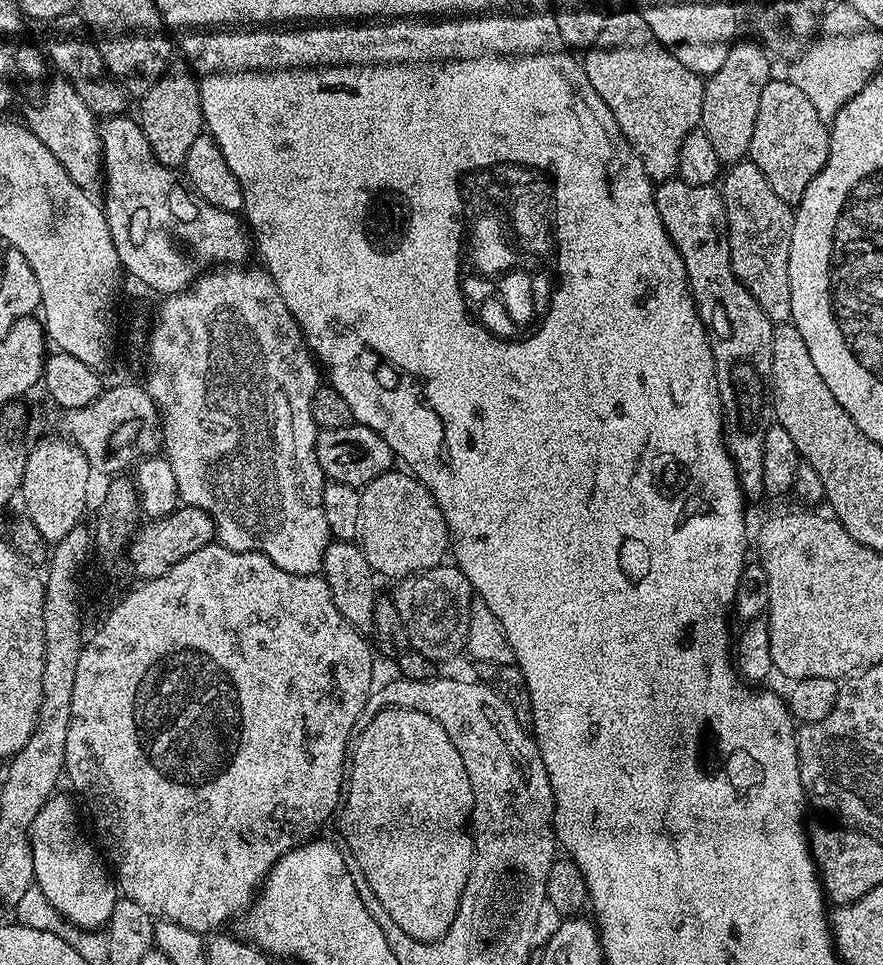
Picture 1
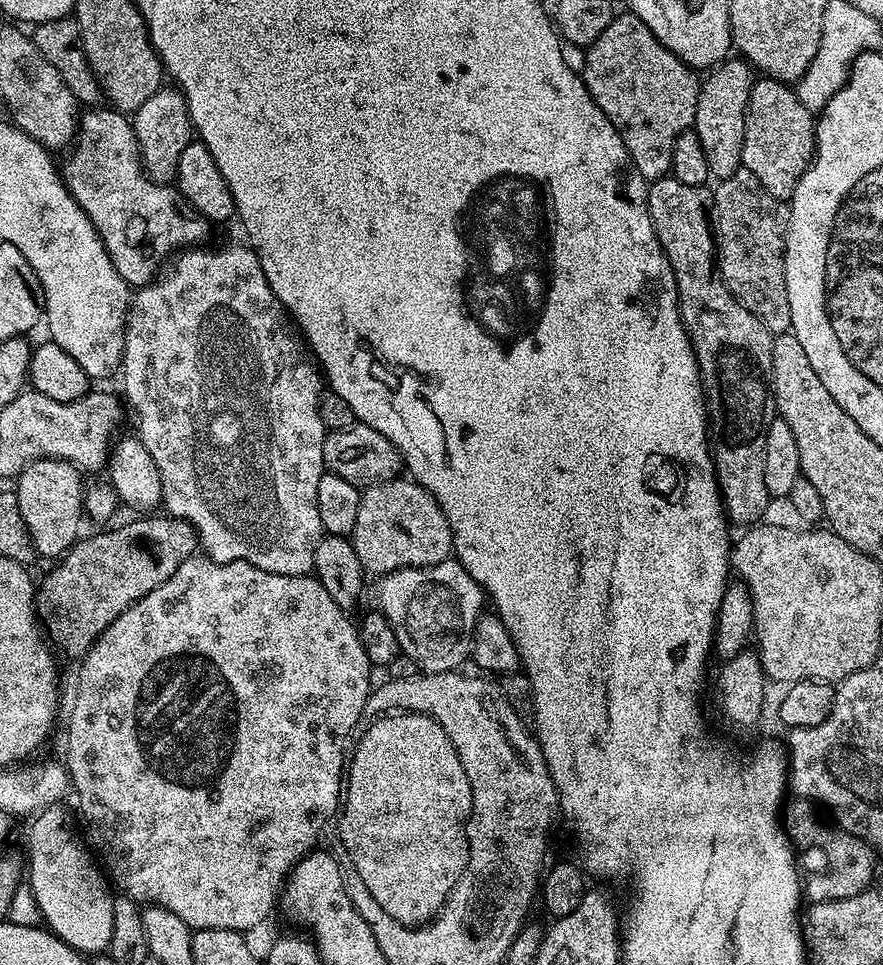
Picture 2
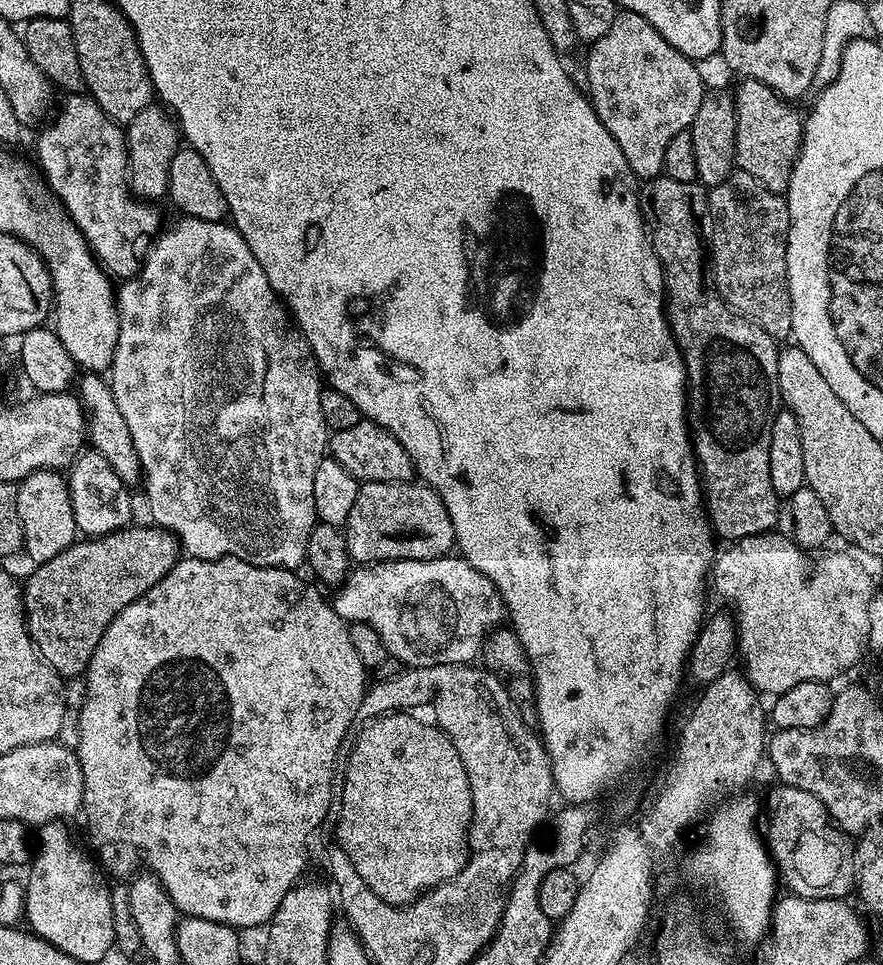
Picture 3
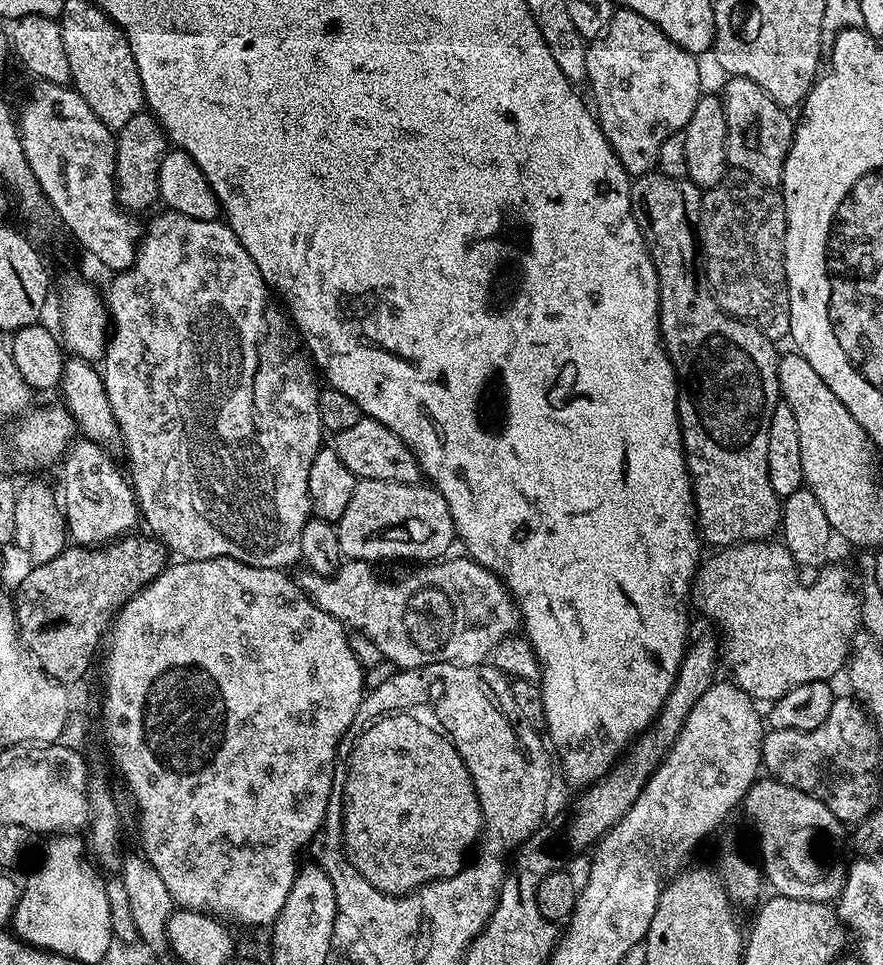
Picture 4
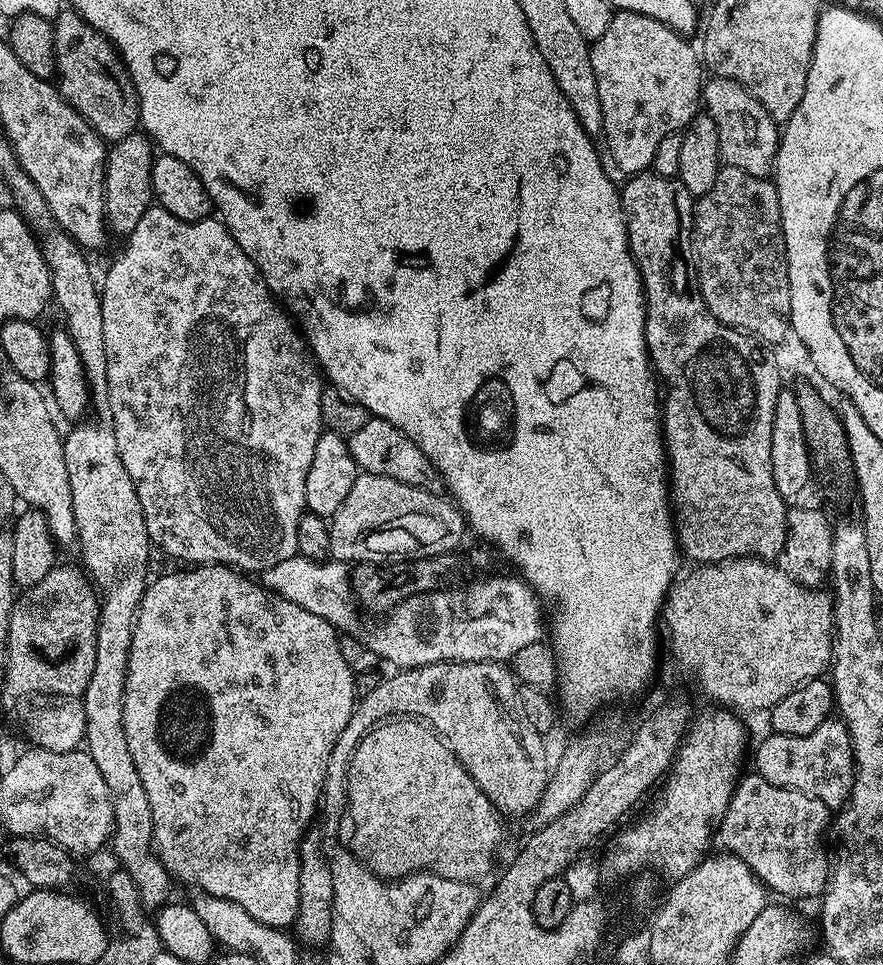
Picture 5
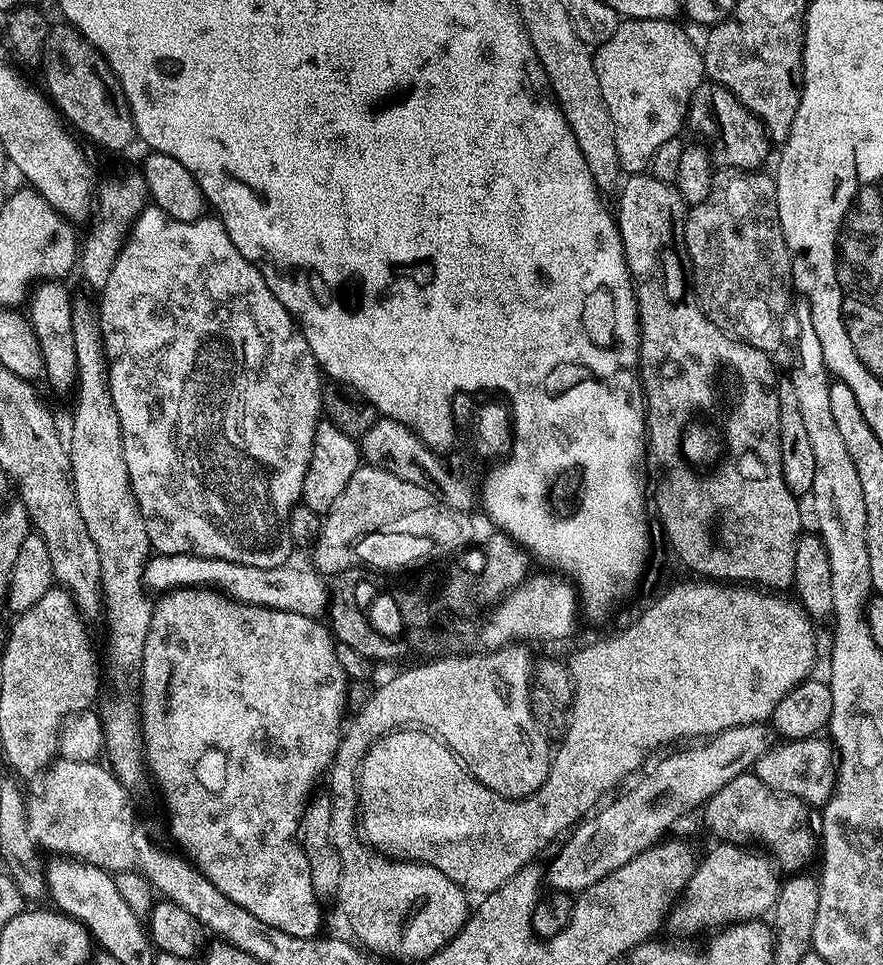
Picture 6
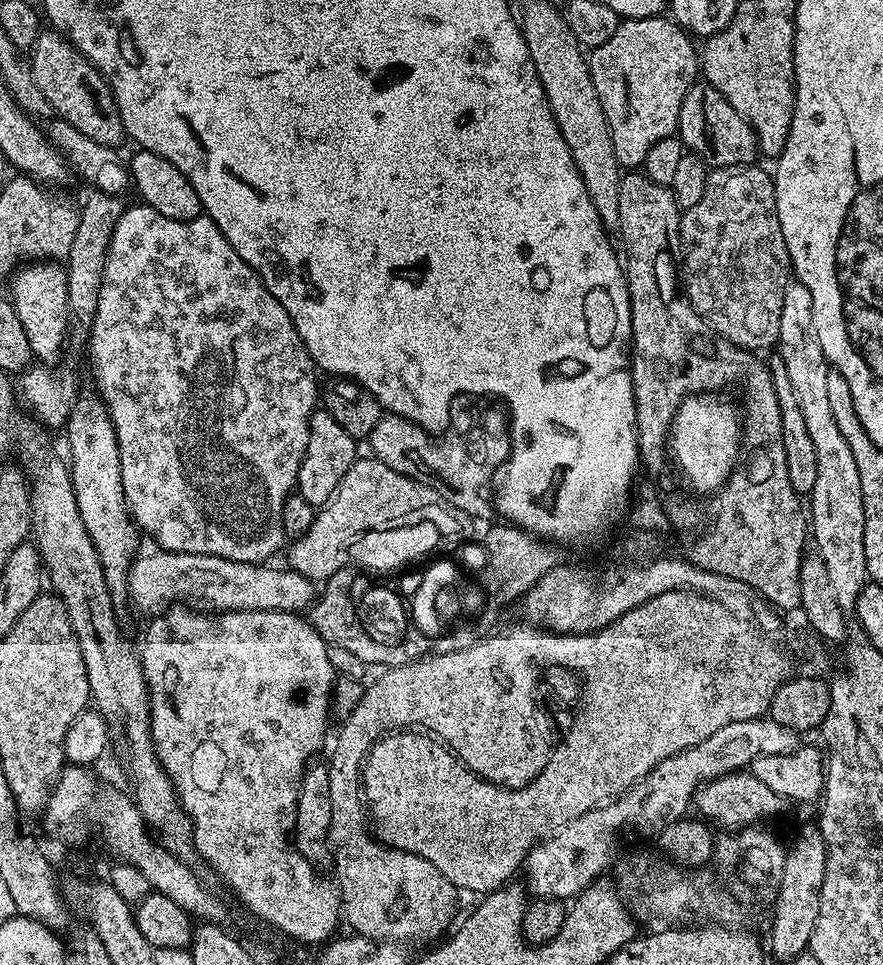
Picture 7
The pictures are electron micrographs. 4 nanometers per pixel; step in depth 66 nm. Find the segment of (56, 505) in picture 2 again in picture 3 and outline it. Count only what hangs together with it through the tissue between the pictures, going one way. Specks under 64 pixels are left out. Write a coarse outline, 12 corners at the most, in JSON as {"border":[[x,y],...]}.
{"border":[[59,471],[19,481],[16,509],[33,565],[76,543]]}

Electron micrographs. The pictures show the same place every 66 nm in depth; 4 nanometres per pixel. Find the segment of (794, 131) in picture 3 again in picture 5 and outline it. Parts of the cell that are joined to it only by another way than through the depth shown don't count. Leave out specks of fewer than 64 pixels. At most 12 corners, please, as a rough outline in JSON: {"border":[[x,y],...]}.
{"border":[[738,82],[702,84],[721,161],[767,177],[780,133]]}

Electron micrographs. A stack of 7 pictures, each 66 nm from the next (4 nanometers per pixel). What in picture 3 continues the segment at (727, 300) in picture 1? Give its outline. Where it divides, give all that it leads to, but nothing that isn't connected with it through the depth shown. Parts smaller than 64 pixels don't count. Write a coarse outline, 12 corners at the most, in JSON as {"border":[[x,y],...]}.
{"border":[[643,181],[713,533],[777,527],[780,353],[706,279],[701,185]]}

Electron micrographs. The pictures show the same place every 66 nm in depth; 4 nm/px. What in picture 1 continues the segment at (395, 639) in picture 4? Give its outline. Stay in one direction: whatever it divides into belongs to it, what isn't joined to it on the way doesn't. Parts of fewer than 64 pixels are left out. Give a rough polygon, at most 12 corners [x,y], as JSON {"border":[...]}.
{"border":[[455,566],[399,581],[407,647],[434,662],[465,651],[472,584]]}

